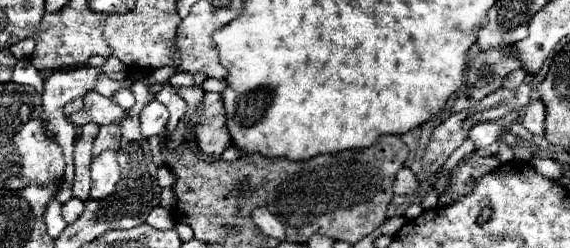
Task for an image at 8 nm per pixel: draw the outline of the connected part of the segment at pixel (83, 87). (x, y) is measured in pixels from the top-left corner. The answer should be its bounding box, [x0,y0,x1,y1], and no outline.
[41,66,99,186]

